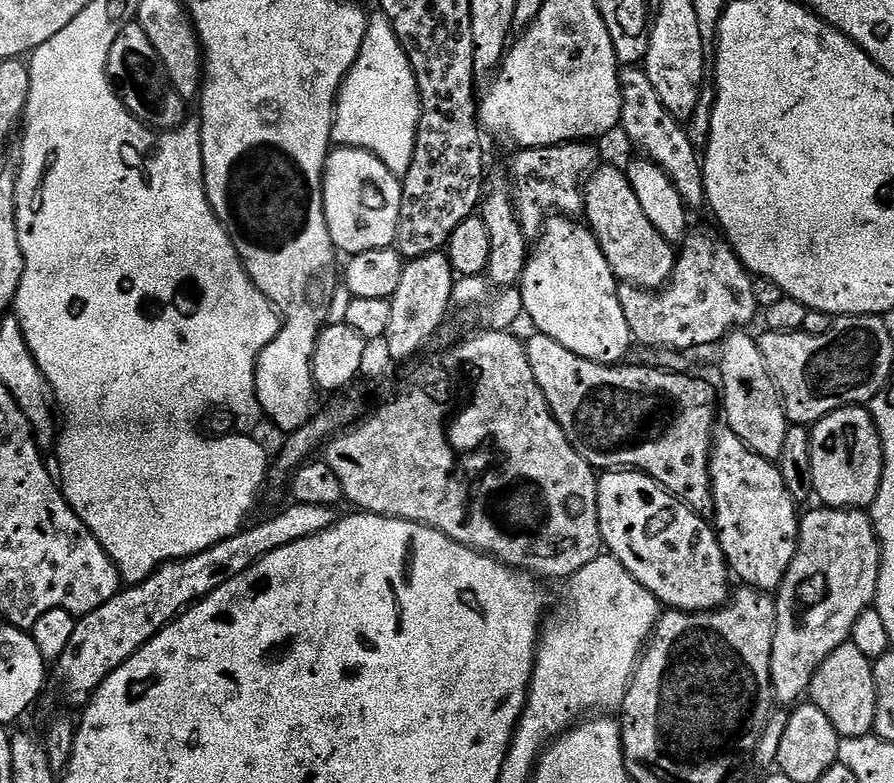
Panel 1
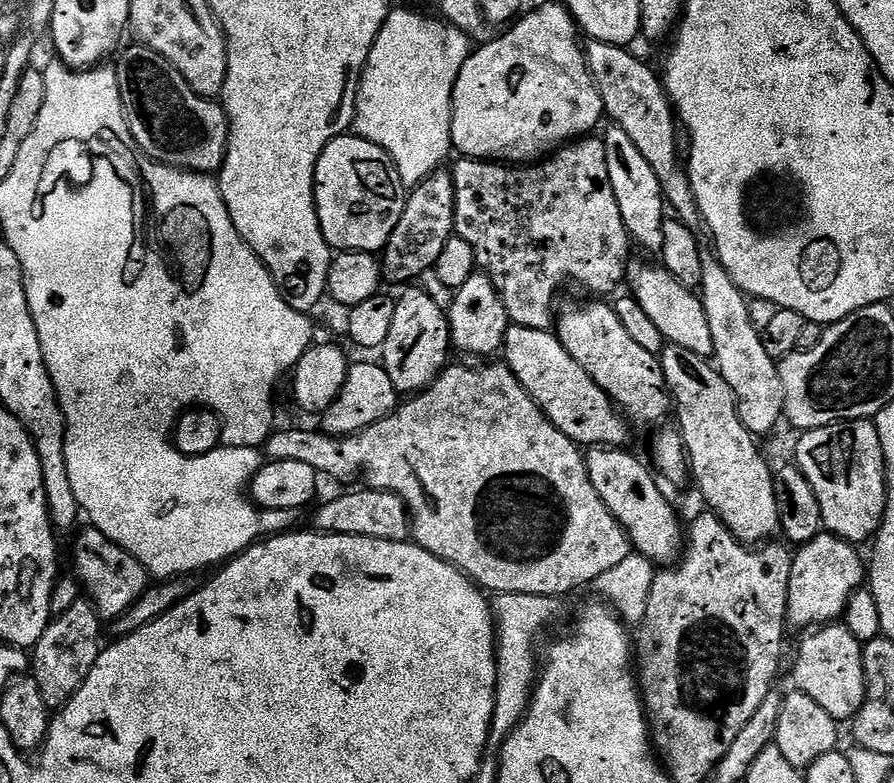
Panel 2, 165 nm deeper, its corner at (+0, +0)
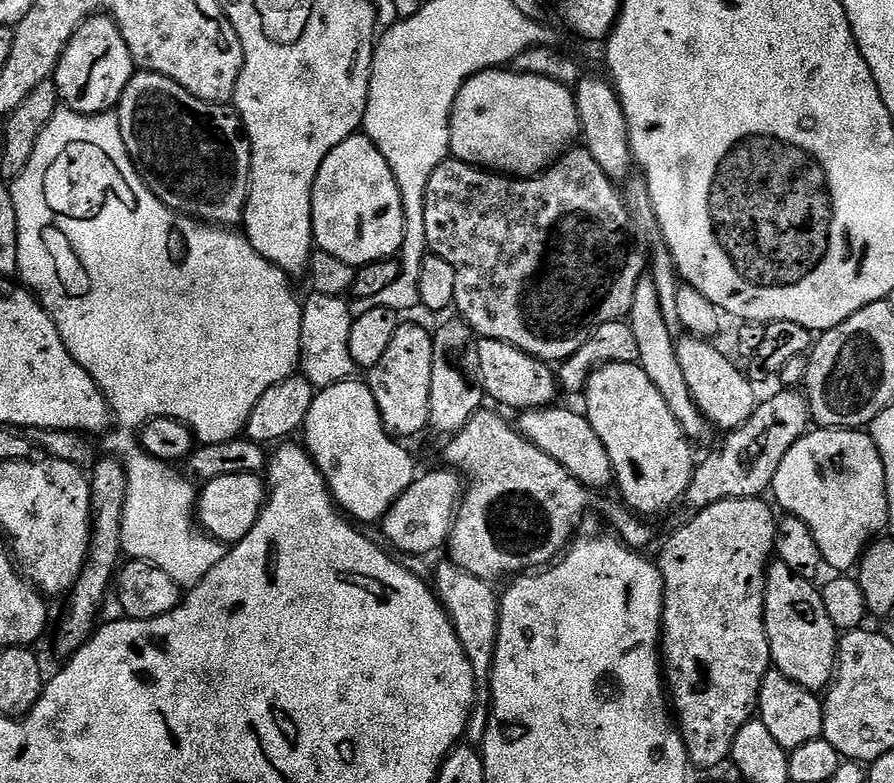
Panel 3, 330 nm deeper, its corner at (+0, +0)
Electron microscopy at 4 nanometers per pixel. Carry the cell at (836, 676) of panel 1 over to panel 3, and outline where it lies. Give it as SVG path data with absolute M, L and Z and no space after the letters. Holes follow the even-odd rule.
M773 559L764 574L764 625L775 671L786 674L786 678L798 682L798 686L802 686L807 692L823 693L836 674L838 629L834 622L830 622L830 614L826 614L820 588L813 581L798 578L798 574L794 574L794 570L786 566L786 562L778 559Z

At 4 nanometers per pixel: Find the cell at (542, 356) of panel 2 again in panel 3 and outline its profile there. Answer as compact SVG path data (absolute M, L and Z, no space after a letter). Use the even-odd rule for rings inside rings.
M477 339L475 348L477 376L475 379L489 401L497 400L508 408L516 408L515 410L547 408L557 403L558 376L553 369L552 372L548 369L551 367L545 361L497 340Z

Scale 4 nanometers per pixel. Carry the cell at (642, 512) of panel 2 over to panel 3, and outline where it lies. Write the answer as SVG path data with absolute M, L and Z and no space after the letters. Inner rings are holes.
M561 406L547 408L530 408L519 413L518 431L526 437L538 450L550 454L580 484L589 490L604 488L613 483L610 454L606 454L606 446L602 446L602 438L594 434L594 426L590 426L587 415L583 411L571 412Z

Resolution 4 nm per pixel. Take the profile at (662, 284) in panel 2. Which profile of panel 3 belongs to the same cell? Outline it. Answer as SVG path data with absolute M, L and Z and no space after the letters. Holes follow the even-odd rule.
M687 334L681 335L675 341L678 364L682 366L686 386L698 410L708 419L713 429L721 428L721 433L727 434L747 422L750 414L756 409L758 395L756 396L755 386L740 373L741 365L735 359L727 360L712 344L715 343Z

